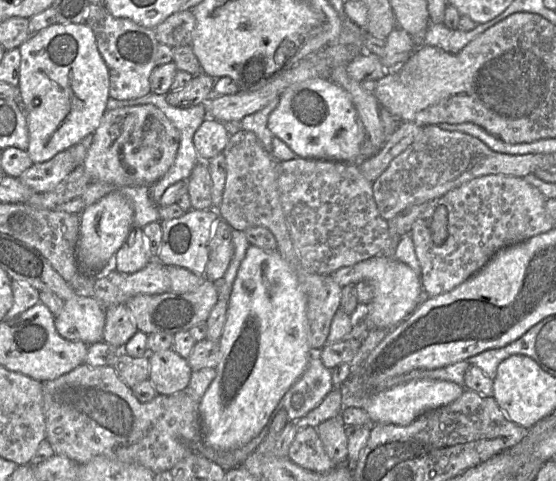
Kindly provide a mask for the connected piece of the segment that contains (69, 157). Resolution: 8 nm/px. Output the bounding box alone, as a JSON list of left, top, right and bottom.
[19,145,76,193]

